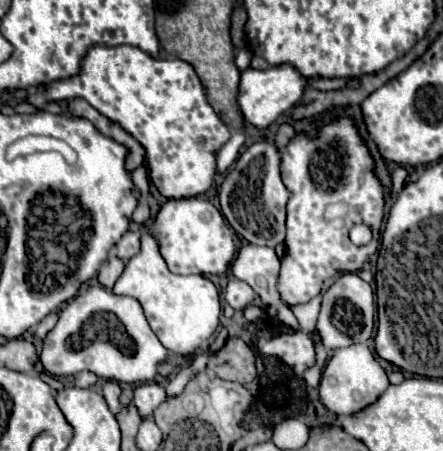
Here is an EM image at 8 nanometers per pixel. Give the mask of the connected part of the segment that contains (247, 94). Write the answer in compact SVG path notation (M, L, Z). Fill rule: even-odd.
M290 63L274 65L274 67L268 67L264 71L248 67L242 73L244 75L242 75L240 87L238 87L238 105L240 105L240 111L242 111L244 119L248 123L256 125L258 129L268 127L282 113L290 111L302 99L306 87L308 87L308 79L294 65L290 65Z

